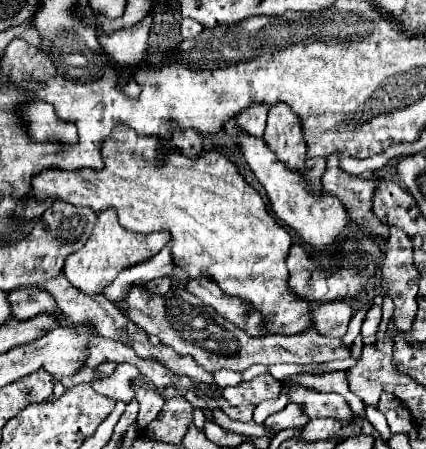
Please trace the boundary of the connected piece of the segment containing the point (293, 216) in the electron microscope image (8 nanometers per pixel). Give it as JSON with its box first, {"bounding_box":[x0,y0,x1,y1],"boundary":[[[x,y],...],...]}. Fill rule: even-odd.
{"bounding_box":[240,135,348,251],"boundary":[[[240,135],[240,151],[256,179],[266,189],[272,211],[278,215],[280,221],[296,231],[304,245],[310,245],[316,251],[328,251],[342,239],[342,231],[348,227],[348,213],[340,205],[340,201],[336,201],[336,197],[328,197],[324,193],[320,193],[320,197],[312,197],[312,193],[308,193],[308,189],[300,185],[300,177],[292,177],[292,173],[288,173],[288,169],[284,169],[284,165],[280,165],[280,161],[272,157],[272,153],[268,153],[268,145],[264,145],[264,139]]]}

